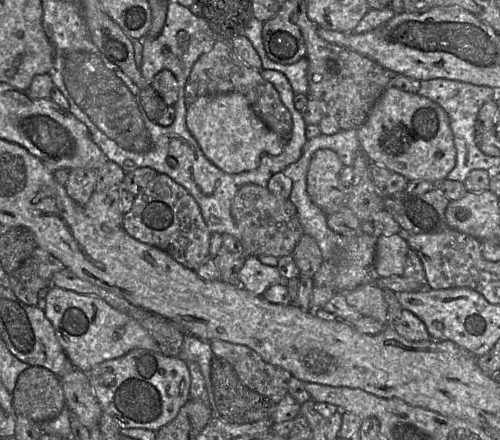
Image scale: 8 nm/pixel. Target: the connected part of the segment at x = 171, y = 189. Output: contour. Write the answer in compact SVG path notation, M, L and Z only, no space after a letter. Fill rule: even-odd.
M158 173L147 187L135 196L132 208L123 215L124 230L136 240L157 247L184 267L196 271L210 256L211 233L195 199L180 184L165 174Z

